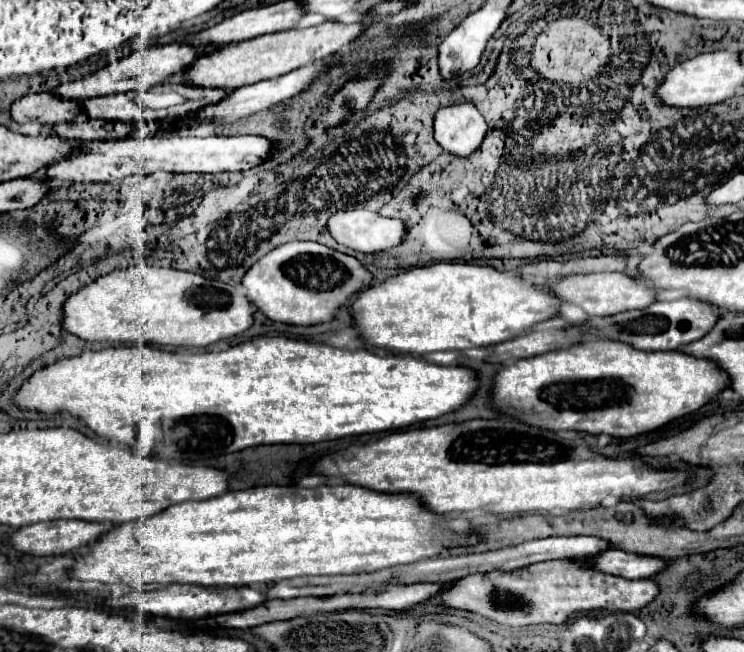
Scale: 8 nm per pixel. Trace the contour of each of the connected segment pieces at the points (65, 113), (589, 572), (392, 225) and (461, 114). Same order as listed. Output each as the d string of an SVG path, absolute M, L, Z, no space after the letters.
M48 92L42 94L26 94L12 102L10 116L14 122L40 122L46 126L60 124L72 120L80 112L78 102L74 100L60 100L50 96Z
M548 560L512 572L494 570L488 574L468 574L430 602L446 602L452 608L470 610L506 626L528 626L542 622L562 624L572 614L598 608L630 612L646 606L656 594L658 586L652 580L626 580L600 574L590 566L570 560Z
M344 208L328 218L332 238L358 252L380 252L396 246L404 238L404 224L400 220L382 218L366 208Z
M472 102L442 106L434 114L436 142L456 156L472 154L486 134L486 122Z

